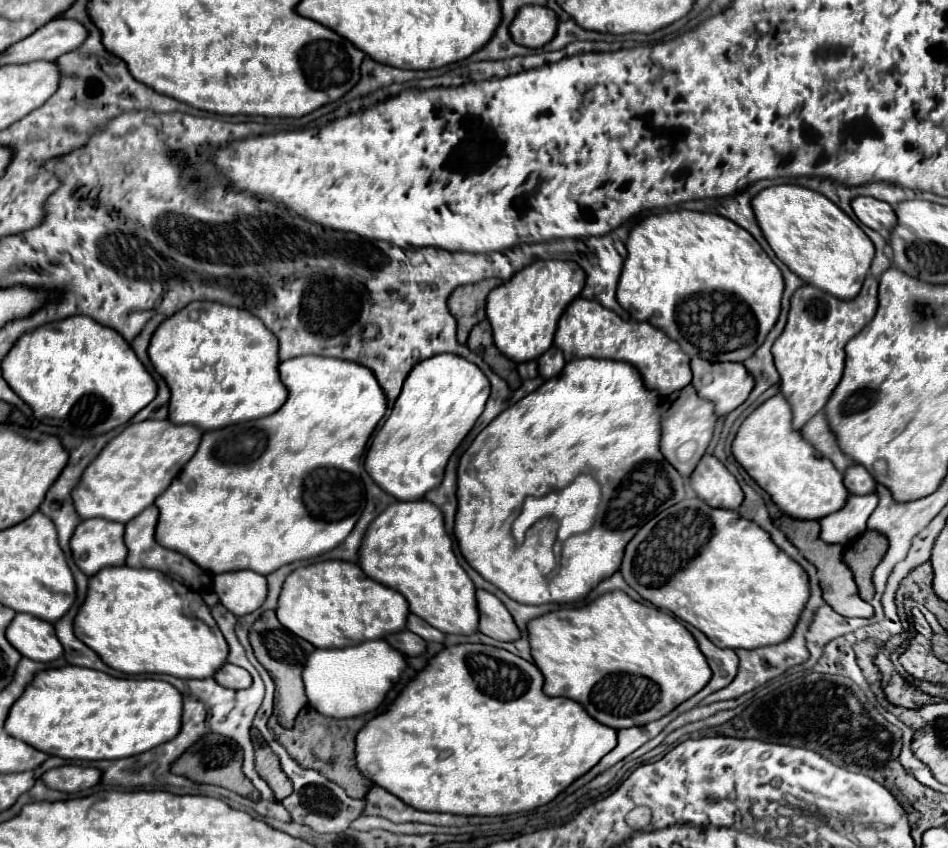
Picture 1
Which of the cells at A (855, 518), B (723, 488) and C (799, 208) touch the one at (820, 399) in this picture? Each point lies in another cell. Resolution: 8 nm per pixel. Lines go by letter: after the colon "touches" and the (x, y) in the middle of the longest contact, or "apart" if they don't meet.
A: apart
B: apart
C: touches (836, 296)

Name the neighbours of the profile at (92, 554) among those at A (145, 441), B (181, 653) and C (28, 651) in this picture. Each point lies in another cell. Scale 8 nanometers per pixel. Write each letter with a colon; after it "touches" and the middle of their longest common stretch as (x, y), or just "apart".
A: touches (104, 518)
B: touches (107, 567)
C: apart

